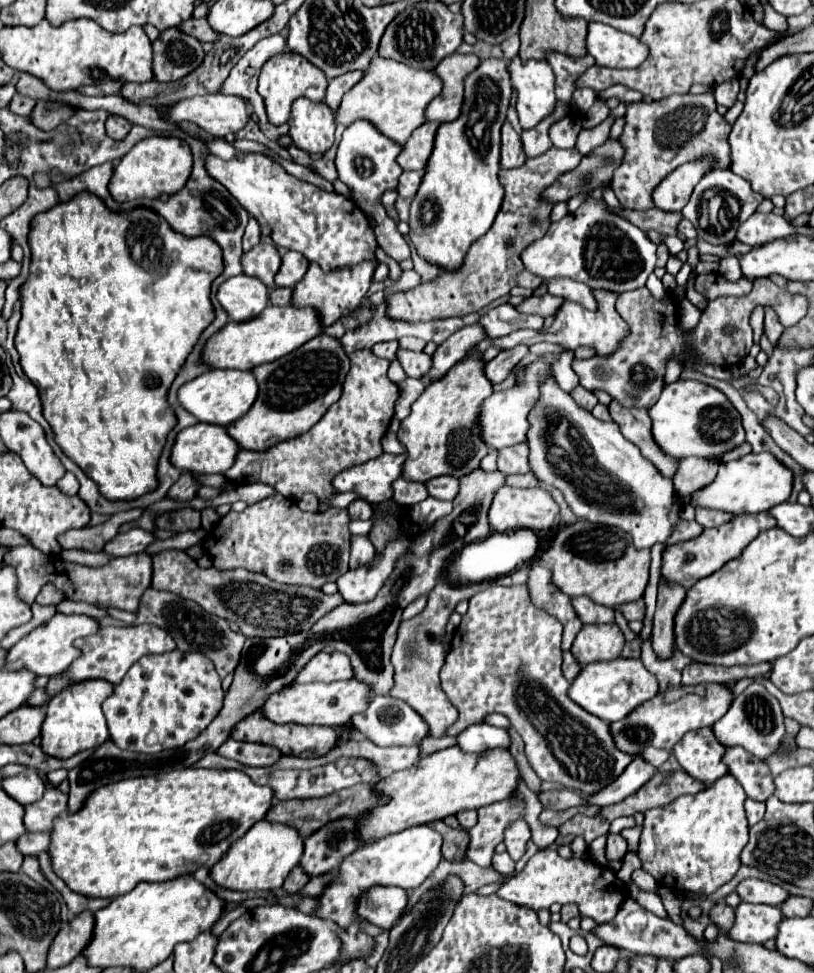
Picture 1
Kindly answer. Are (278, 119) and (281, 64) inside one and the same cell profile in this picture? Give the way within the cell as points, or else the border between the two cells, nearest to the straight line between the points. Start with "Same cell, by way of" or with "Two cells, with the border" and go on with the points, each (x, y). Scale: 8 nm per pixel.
Same cell, by way of (273, 111), (278, 93)

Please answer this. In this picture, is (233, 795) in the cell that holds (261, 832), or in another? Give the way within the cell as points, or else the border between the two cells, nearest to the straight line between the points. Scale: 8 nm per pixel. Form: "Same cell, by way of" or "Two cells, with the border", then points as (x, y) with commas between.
Two cells, with the border (210, 868), (221, 859), (221, 856), (229, 850), (230, 845), (234, 841), (241, 839), (250, 830), (252, 825), (266, 818)

